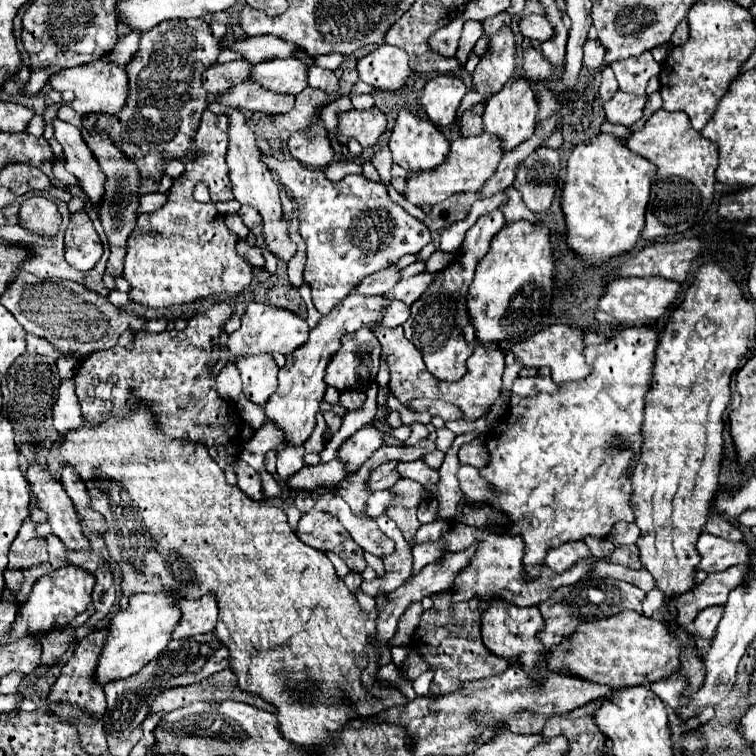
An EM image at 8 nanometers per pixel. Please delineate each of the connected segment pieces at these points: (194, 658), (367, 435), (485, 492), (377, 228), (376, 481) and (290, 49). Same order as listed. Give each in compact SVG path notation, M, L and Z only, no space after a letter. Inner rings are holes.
M212 632L198 634L186 640L170 640L166 646L166 652L162 652L160 658L154 658L150 664L146 664L136 676L126 680L116 680L112 684L106 684L106 714L104 714L104 730L120 740L126 740L134 728L138 728L144 718L150 712L150 706L146 704L148 698L158 696L158 692L164 692L164 688L178 688L178 686L190 686L198 680L204 680L224 668L228 668L228 650L214 638Z
M366 424L338 448L336 458L344 462L346 474L354 474L380 446L382 446L382 432L378 432L372 424Z
M460 464L460 468L458 468L458 482L460 482L462 492L468 498L472 498L476 502L488 502L490 500L492 490L488 488L486 480L478 474L478 470L474 466ZM480 498L484 498L484 500L480 500Z
M288 158L276 166L278 182L286 188L288 196L298 204L298 222L300 222L300 236L306 240L308 246L308 262L304 270L304 282L312 290L312 302L320 314L330 314L336 304L340 304L352 288L366 276L396 264L406 254L420 252L426 244L432 242L430 230L426 224L410 216L402 206L390 200L388 190L384 184L370 182L364 176L346 176L340 182L330 182L324 172L314 172L302 166L300 162ZM372 236L392 236L390 242L380 242L372 250Z
M386 462L386 464L382 464L382 466L378 466L378 468L374 468L374 470L370 472L368 484L370 484L372 492L376 492L376 490L386 490L386 488L394 486L394 484L400 480L400 474L396 472L396 464L398 464L398 462Z
M256 36L246 38L242 42L230 42L226 46L234 52L244 54L244 58L252 64L258 64L264 58L288 58L294 52L300 52L300 48L296 48L286 40L278 40L276 36Z

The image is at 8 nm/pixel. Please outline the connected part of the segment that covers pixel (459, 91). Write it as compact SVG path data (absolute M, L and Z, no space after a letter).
M438 74L434 80L428 80L418 98L418 104L436 126L446 128L456 120L456 110L464 94L466 84L460 78Z

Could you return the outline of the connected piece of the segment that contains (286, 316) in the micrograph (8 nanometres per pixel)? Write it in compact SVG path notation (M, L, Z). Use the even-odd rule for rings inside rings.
M250 302L246 306L246 312L242 316L242 328L236 330L234 334L228 336L226 342L226 350L230 352L230 362L236 362L242 356L250 356L250 354L290 354L296 348L300 348L302 344L306 344L308 340L308 324L294 312L290 310L280 310L280 308L272 308L266 304L258 304L258 302Z

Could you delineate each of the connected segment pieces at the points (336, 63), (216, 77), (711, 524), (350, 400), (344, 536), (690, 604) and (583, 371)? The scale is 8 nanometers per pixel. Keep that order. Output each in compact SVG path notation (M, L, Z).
M328 54L328 56L316 58L316 64L318 64L318 66L330 68L330 70L338 70L342 62L344 62L344 56L340 56L340 54Z
M246 60L214 64L204 72L204 88L212 96L216 96L218 92L226 92L226 88L234 88L234 84L248 82L250 68L252 68L252 64L246 64Z
M710 514L708 522L706 522L706 530L710 534L726 538L726 540L742 540L742 532L732 522L722 518L720 514Z
M346 390L344 394L340 394L340 404L348 410L348 412L354 412L354 410L360 410L362 404L366 400L366 394L364 392L356 392L356 390Z
M314 508L306 512L298 522L298 538L316 550L330 550L338 554L352 572L362 572L366 568L364 552L356 550L356 542L330 514L318 512Z
M738 564L732 566L724 572L716 572L716 574L708 574L706 582L698 584L692 592L682 594L680 598L676 598L672 602L672 606L678 608L678 616L676 616L676 624L680 624L682 628L686 628L688 632L692 632L692 622L694 616L710 606L724 606L728 600L728 594L742 584L742 580L746 580L746 572L750 572L750 564Z
M564 324L548 326L542 332L534 334L532 338L528 338L520 344L514 344L512 352L524 366L534 366L534 368L548 366L552 370L552 380L556 384L582 380L592 372L592 366L586 364L586 360L584 360L584 332L578 328L564 326Z

